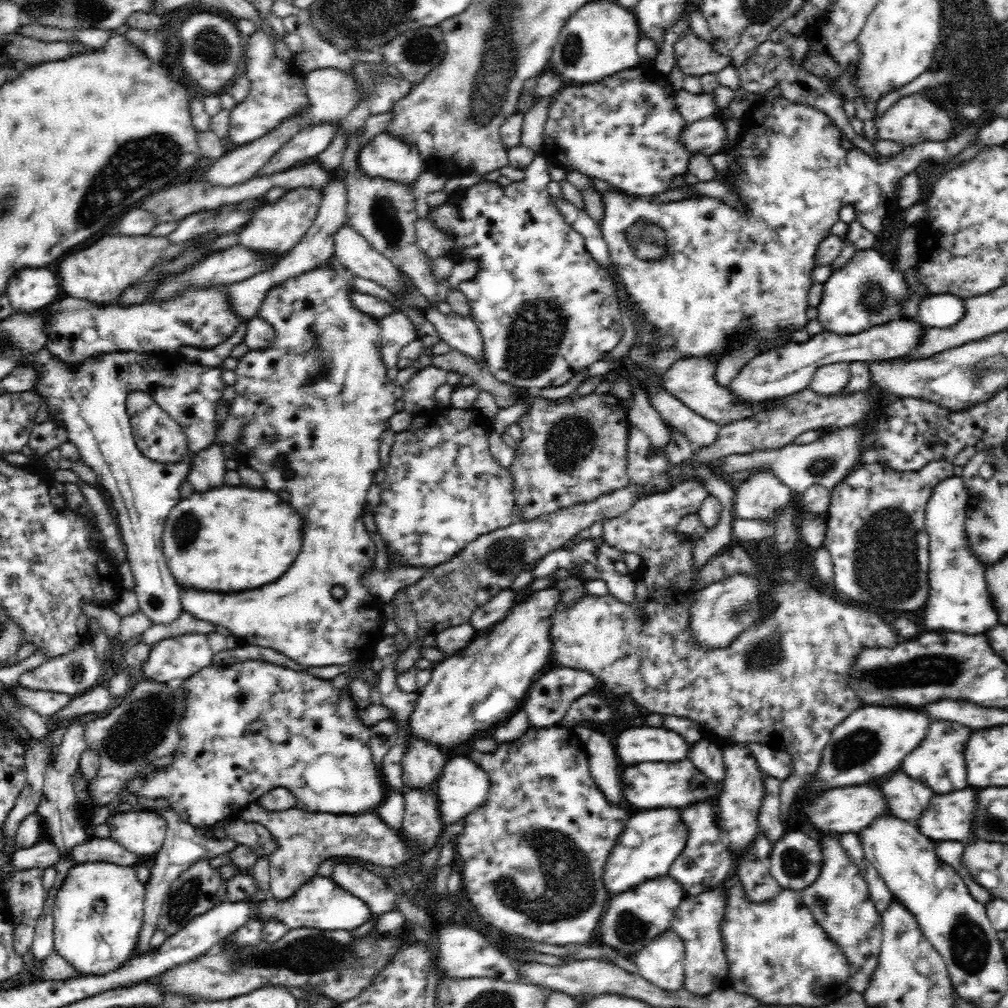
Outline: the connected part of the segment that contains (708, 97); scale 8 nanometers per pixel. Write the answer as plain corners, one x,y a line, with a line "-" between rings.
681,89
677,91
676,104
688,123
719,115
716,96
712,93
693,94

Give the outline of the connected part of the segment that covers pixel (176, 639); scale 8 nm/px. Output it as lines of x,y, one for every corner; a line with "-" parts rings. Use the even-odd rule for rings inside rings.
184,633
171,636
154,644
146,662
139,669
140,677
141,679
156,680
158,682
184,680
196,674
201,668
209,666
214,653
206,634

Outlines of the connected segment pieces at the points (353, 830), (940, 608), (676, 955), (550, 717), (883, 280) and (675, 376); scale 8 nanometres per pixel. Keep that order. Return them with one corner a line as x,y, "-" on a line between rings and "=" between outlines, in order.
256,802
247,805
238,817
265,826
274,837
275,847
269,855
269,885
272,896
280,901
286,901
308,880
318,876
318,868
329,858
356,857
378,866
395,868
406,858
408,850
396,831
381,821
376,812
358,815
311,813
298,806
274,810
=
962,477
941,480
925,506
925,529
929,536
928,602
922,608
922,626
962,634
982,634
996,626
994,608
988,602
984,584
986,566
974,553
966,534
969,491
=
666,930
655,937
642,951
637,952
632,961
640,971
640,977
665,991
680,990
685,978
685,945
674,930
=
553,664
541,673
538,680
532,683
522,708
528,713
531,725
538,727
558,725
562,718
566,716
566,712
572,709
572,704
580,696
587,695
596,682
597,680
585,670
572,670
=
870,246
859,247
850,262
840,270
833,271
823,283
823,295
820,304
816,307
817,321
824,332
840,334
843,337
860,334
871,326
885,325
889,320
901,318
897,302
907,295
907,286
905,276
896,271
895,262
890,257
884,257
=
714,353
706,355
705,357
681,358
673,363
665,372
662,385
694,412
718,424
718,426
746,420
746,418
752,418
752,416
760,414
760,412
768,412
772,408
780,408
784,404
786,397
772,397
761,401
744,401
744,399
740,399
730,389
729,385
723,386
716,379
718,361
718,357

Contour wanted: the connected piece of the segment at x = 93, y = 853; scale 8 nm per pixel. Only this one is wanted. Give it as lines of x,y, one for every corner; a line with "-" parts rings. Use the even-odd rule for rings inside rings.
92,837
90,842
84,842
74,848
72,857
78,863
90,861
106,861
112,864
135,866
142,862
141,857
128,852
123,846
114,842
111,838
100,839

